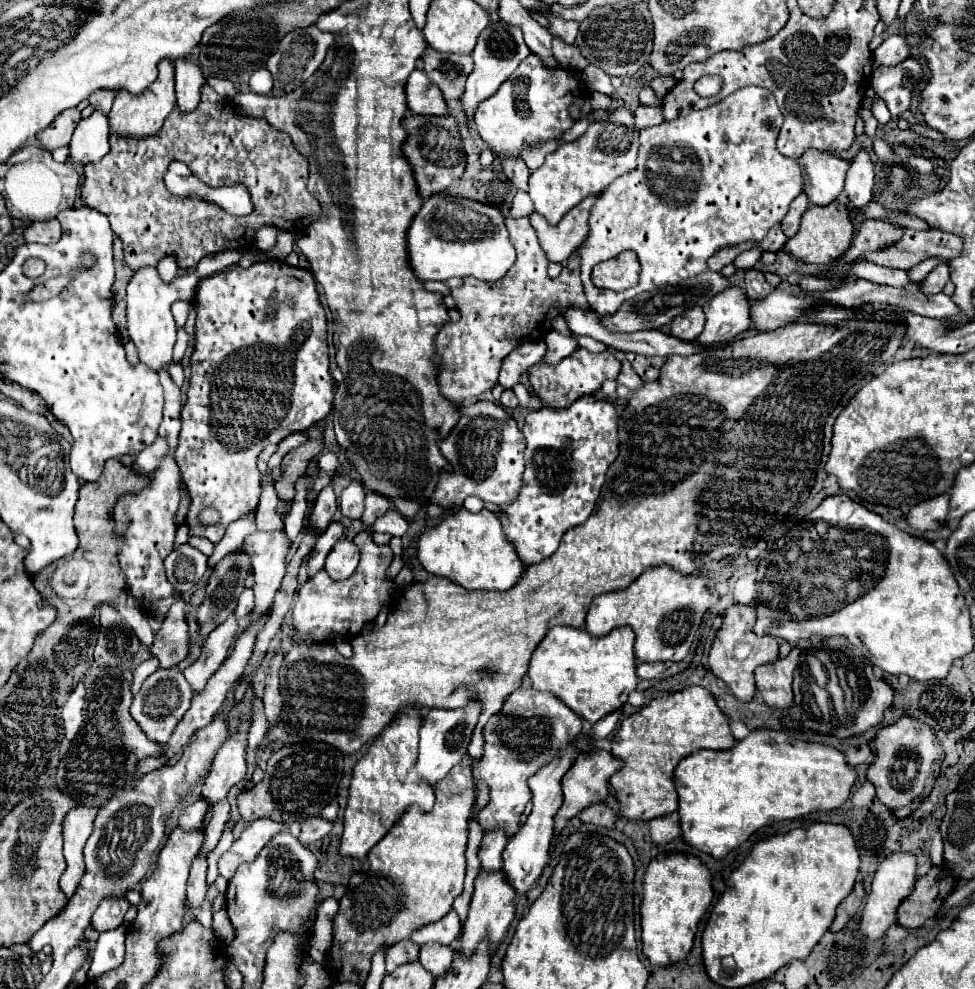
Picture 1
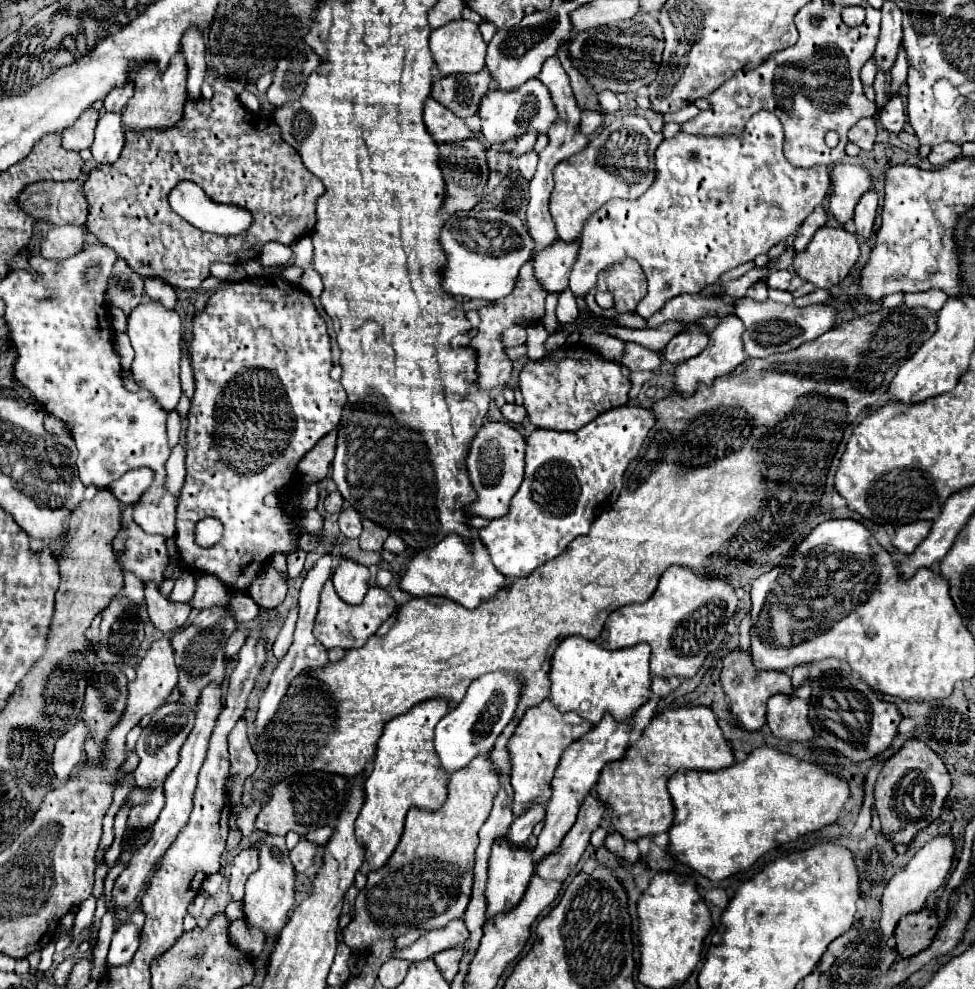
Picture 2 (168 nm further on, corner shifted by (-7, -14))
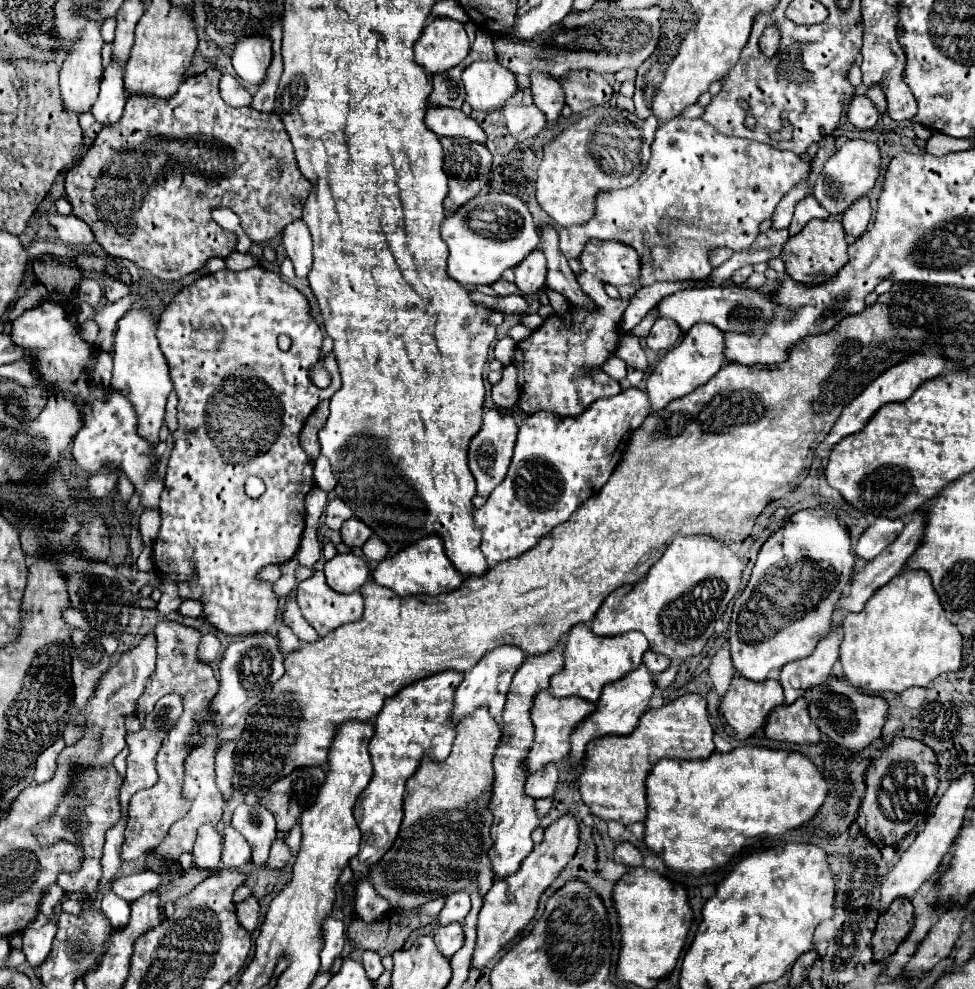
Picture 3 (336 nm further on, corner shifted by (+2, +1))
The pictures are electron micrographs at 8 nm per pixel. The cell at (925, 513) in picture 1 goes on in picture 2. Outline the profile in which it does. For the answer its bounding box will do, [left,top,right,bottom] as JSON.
[892,521,932,553]

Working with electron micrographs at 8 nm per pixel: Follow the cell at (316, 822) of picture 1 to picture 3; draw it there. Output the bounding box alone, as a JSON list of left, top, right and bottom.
[265,840,291,870]

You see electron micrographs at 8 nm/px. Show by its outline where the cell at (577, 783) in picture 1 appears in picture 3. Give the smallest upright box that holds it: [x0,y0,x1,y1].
[473,814,579,968]

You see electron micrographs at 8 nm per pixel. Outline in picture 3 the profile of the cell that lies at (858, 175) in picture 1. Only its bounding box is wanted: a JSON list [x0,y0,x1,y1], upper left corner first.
[843,198,871,238]

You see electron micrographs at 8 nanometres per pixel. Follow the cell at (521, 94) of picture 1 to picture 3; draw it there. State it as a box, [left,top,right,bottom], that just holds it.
[463,62,517,112]

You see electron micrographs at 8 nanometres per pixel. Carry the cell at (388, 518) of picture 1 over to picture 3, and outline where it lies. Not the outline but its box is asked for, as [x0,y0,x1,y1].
[361,534,389,562]

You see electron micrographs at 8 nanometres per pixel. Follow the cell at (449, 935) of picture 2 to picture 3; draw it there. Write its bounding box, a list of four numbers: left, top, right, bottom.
[435,890,471,926]

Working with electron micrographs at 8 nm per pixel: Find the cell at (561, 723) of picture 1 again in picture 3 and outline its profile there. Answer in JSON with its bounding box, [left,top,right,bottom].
[527,690,595,774]

